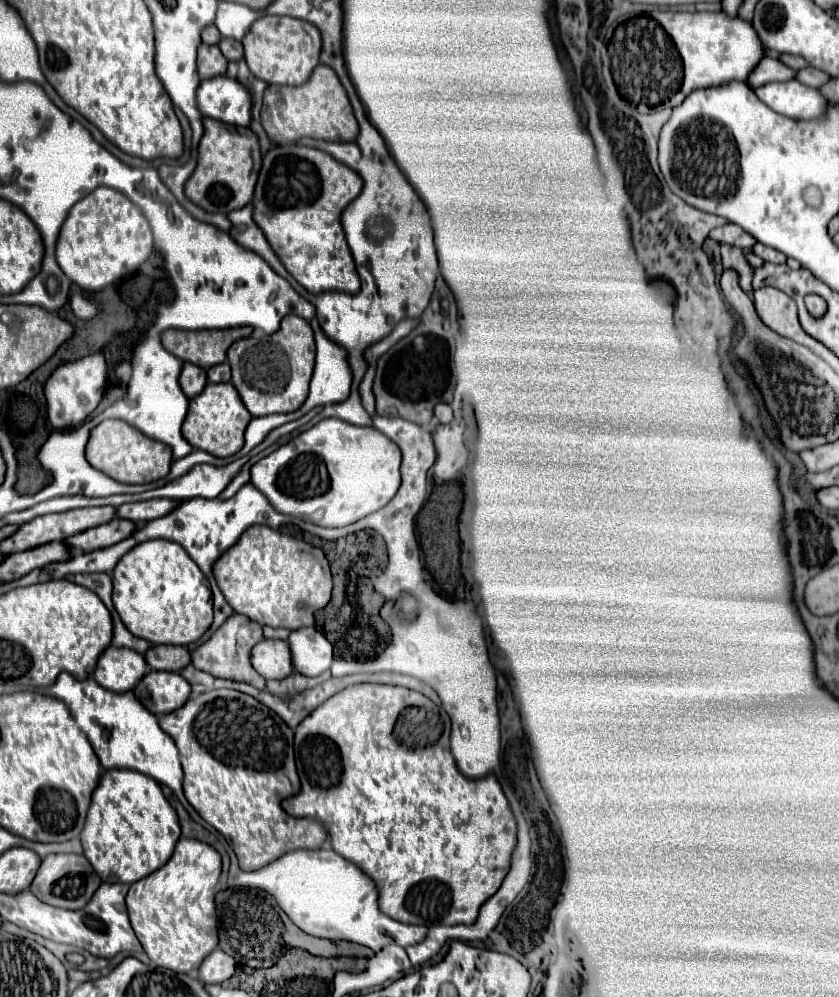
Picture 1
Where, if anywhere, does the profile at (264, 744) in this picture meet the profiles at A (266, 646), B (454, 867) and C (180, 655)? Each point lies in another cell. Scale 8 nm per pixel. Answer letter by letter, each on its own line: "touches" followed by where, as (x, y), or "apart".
A: apart
B: touches (300, 783)
C: apart

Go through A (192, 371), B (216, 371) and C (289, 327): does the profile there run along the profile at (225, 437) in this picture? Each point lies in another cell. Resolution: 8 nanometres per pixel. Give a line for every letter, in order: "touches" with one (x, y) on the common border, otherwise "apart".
A: touches (201, 391)
B: touches (219, 382)
C: touches (241, 398)

